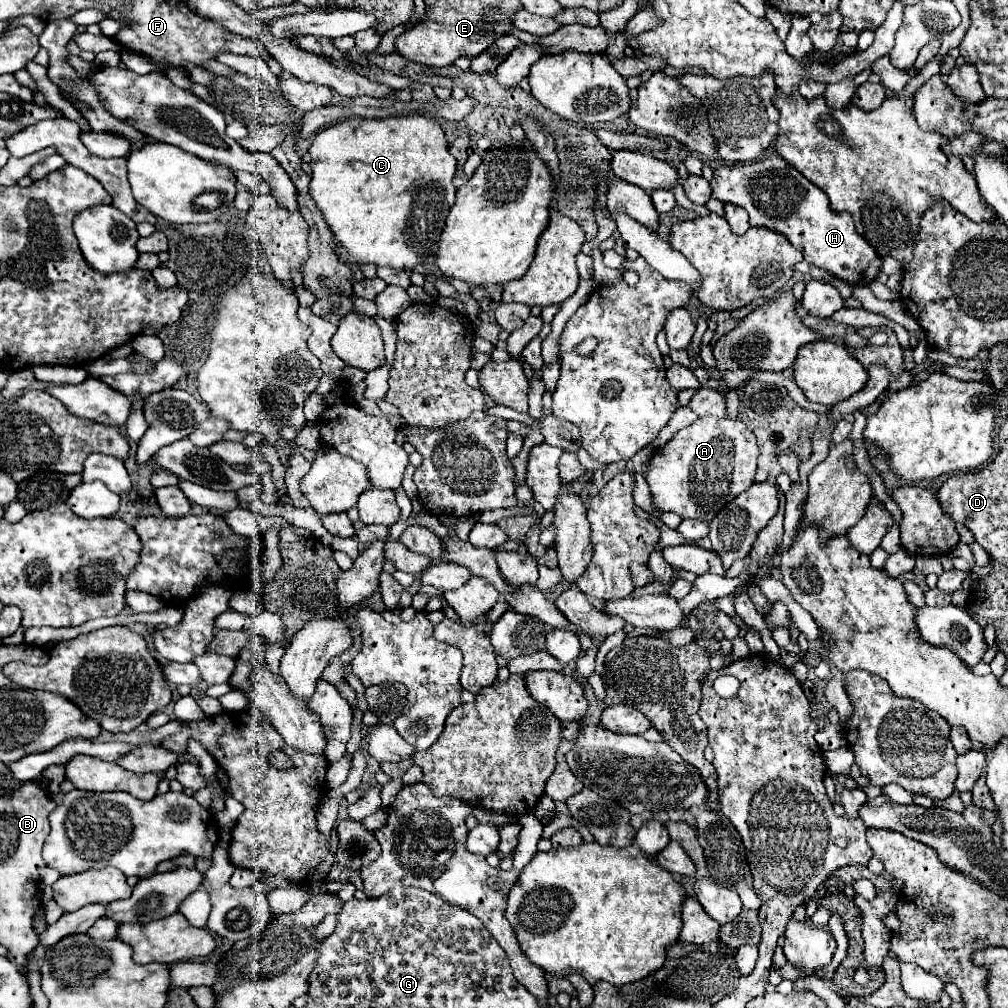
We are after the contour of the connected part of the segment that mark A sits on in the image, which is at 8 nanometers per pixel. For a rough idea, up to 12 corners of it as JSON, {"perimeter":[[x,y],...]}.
{"perimeter":[[701,417],[657,449],[661,511],[711,521],[753,483],[743,421]]}

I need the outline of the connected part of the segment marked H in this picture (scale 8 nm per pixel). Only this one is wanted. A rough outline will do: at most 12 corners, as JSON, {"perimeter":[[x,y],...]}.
{"perimeter":[[779,155],[715,169],[721,203],[807,263],[869,285],[881,259]]}

